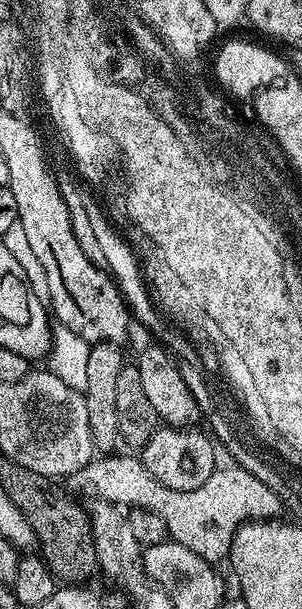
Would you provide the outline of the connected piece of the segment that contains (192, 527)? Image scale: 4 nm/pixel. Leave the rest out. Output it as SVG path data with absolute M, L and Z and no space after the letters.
M99 455L91 460L88 467L69 477L69 487L75 493L87 492L90 496L99 496L102 499L99 501L110 506L127 504L127 509L143 508L156 514L156 518L164 521L169 539L180 546L188 546L192 554L200 554L203 562L225 561L236 530L247 520L272 520L283 515L281 498L272 494L260 478L248 474L248 470L243 468L218 466L204 486L196 486L196 490L172 490L172 486L156 482L137 455L126 455L130 456Z

